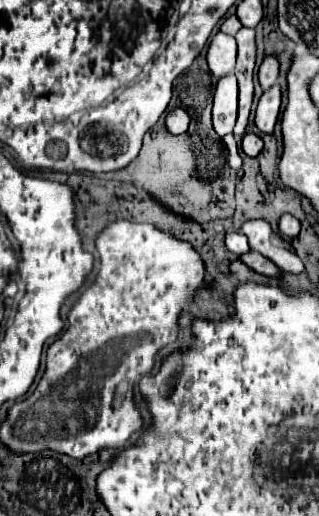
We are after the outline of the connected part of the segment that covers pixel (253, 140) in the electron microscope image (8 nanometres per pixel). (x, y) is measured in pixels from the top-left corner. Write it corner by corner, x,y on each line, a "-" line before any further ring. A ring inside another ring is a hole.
245,134
241,148
247,156
257,156
263,150
263,140
257,134

